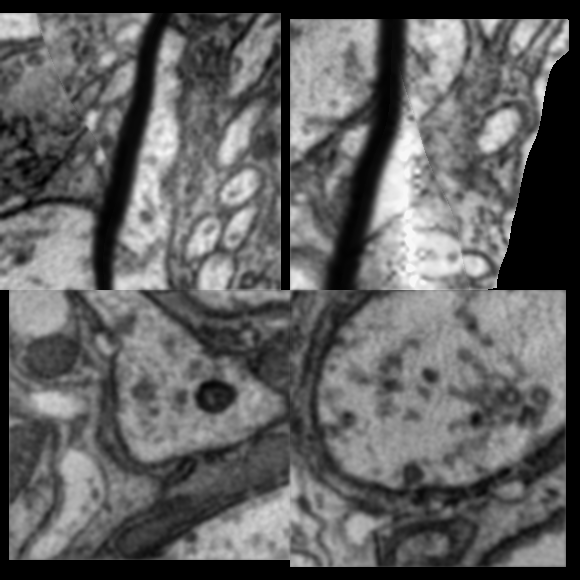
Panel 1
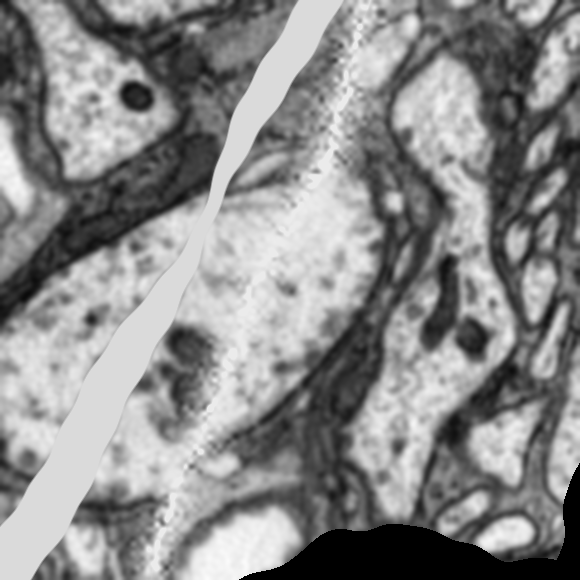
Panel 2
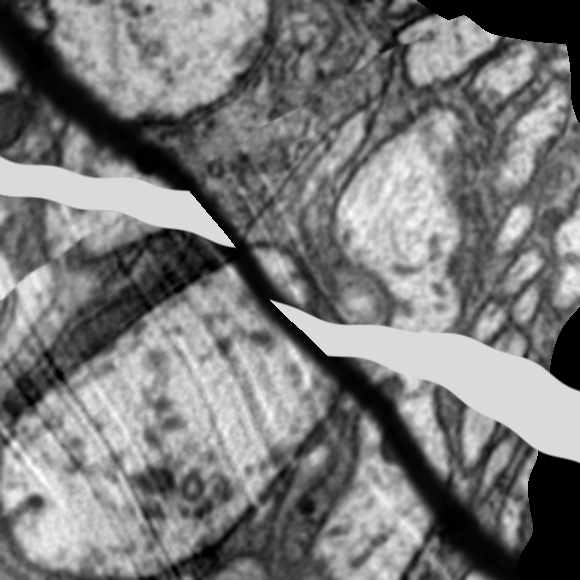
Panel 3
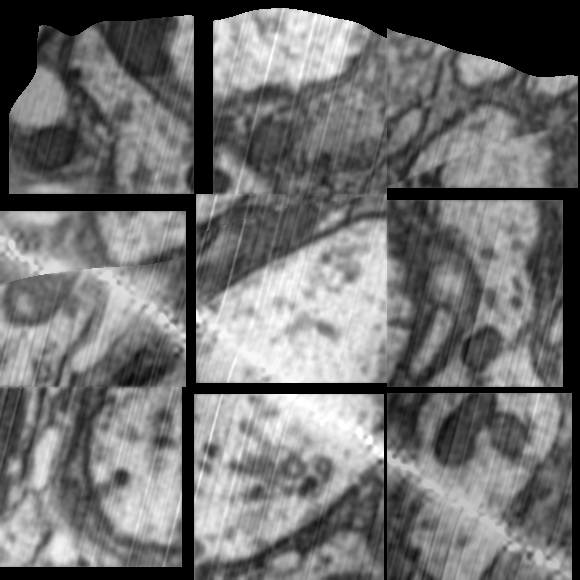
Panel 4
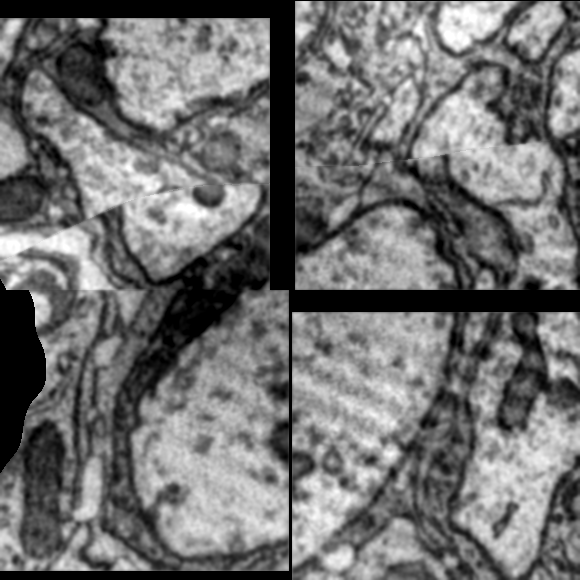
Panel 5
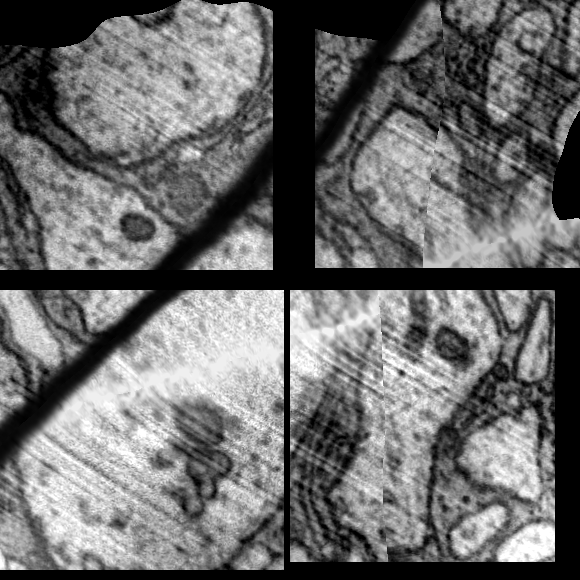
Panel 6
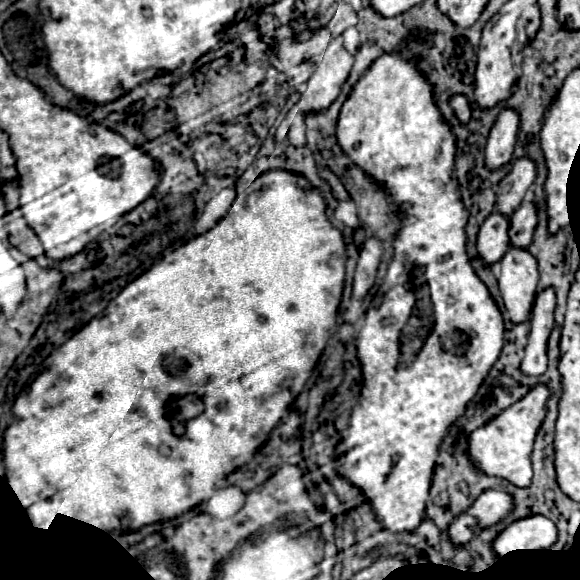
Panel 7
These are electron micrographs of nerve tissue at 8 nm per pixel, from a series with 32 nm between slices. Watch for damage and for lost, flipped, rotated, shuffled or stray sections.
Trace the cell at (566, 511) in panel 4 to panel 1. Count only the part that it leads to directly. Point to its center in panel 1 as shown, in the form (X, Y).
(503, 127)

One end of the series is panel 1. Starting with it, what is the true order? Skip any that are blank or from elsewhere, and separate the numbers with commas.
1, 4, 3, 5, 7, 2, 6

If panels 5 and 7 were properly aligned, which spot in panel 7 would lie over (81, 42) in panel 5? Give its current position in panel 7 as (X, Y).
(25, 6)

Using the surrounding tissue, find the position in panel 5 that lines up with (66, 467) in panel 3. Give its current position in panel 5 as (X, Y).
(197, 447)

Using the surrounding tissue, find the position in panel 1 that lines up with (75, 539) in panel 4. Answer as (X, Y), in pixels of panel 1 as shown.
(296, 478)

